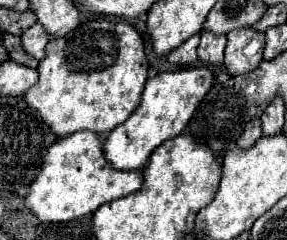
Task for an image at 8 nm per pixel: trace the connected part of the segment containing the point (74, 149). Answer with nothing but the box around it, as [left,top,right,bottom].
[23,132,141,222]

